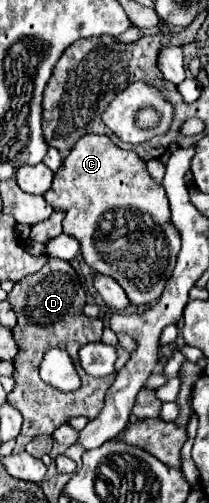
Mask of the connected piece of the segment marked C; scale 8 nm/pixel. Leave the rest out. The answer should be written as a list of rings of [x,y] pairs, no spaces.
[[[84,135],[64,159],[64,165],[60,167],[60,173],[54,175],[52,187],[44,193],[44,199],[54,209],[66,211],[62,221],[64,233],[78,239],[84,261],[96,273],[114,277],[120,283],[132,305],[146,305],[160,297],[172,269],[176,267],[180,233],[170,221],[170,205],[164,187],[152,181],[146,163],[134,151],[116,147],[106,135]]]

